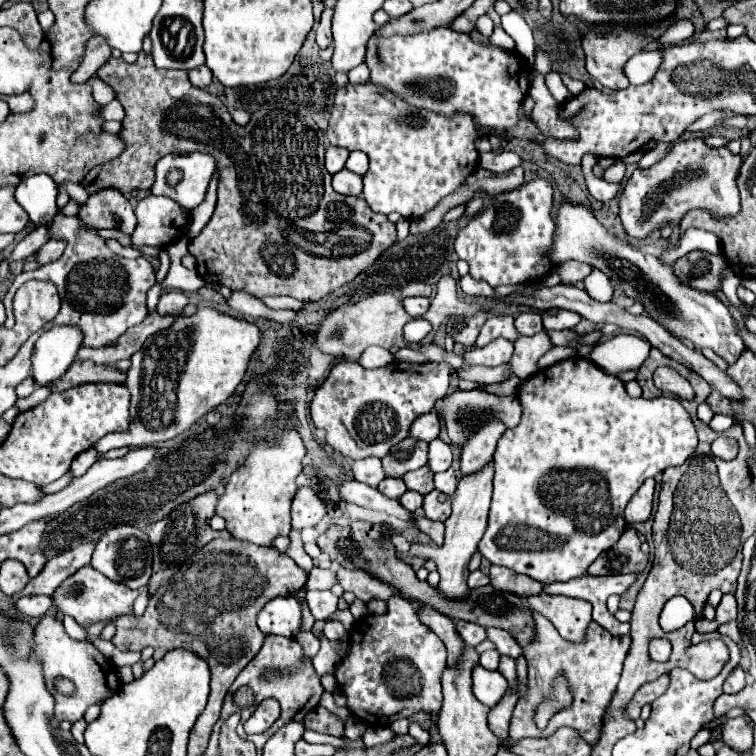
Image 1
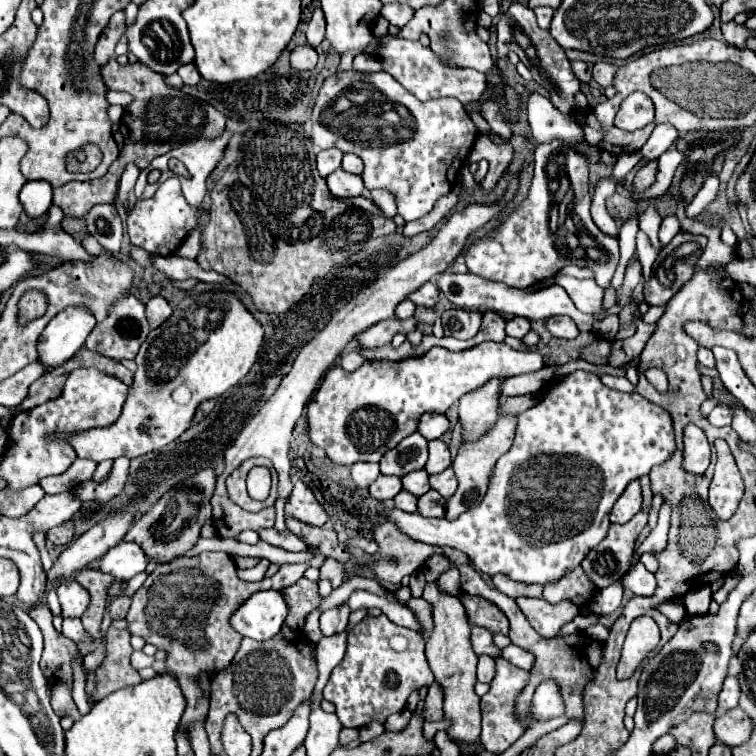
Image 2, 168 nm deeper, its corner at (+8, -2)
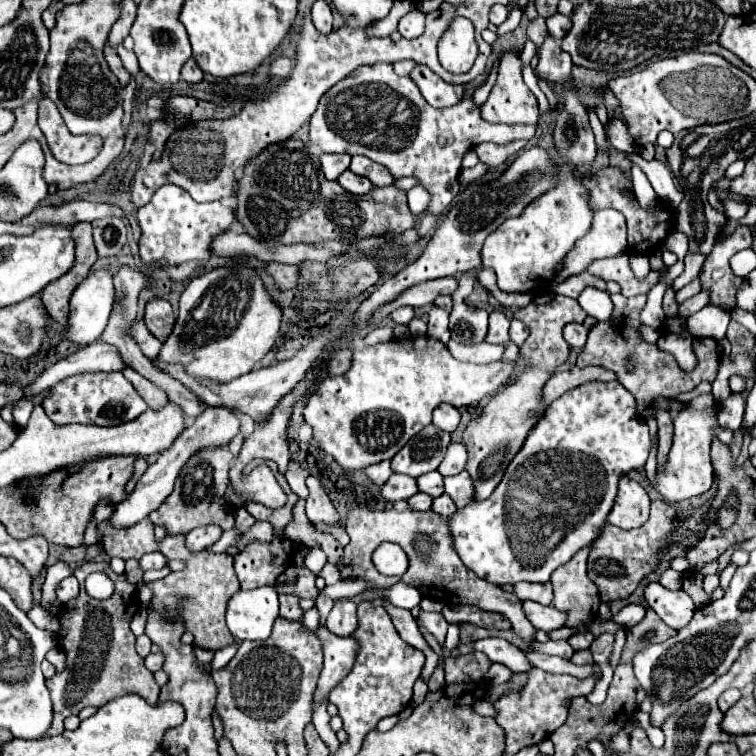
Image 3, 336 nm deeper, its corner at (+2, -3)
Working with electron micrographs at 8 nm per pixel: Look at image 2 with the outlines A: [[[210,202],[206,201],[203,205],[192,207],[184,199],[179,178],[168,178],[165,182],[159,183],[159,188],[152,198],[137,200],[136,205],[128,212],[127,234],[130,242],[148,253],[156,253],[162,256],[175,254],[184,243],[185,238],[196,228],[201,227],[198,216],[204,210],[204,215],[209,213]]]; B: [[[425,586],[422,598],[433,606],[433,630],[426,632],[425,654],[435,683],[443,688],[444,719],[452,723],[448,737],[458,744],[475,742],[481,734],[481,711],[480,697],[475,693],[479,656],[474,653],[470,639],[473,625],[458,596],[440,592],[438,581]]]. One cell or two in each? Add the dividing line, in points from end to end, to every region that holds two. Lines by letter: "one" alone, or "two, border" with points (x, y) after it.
A: one
B: one

